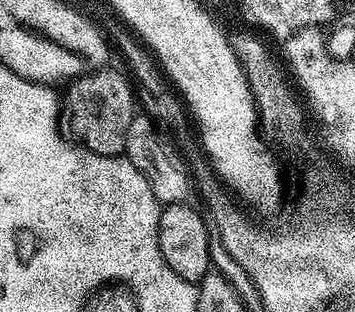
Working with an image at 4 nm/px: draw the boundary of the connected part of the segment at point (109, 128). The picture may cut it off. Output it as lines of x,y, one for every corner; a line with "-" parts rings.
99,67
85,73
74,78
67,87
65,117
67,113
67,125
71,128
70,140
102,157
120,156
126,147
130,121
137,114
136,90
134,93
130,83
121,74
114,73
111,67

